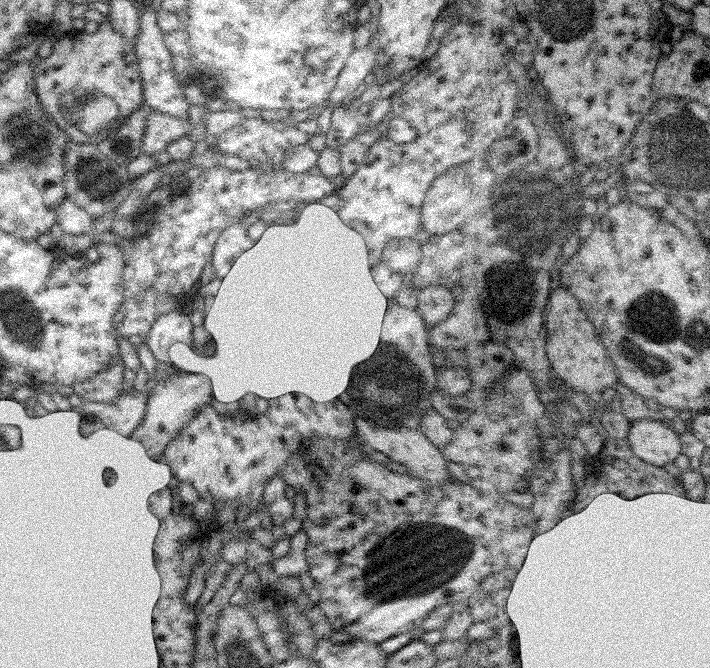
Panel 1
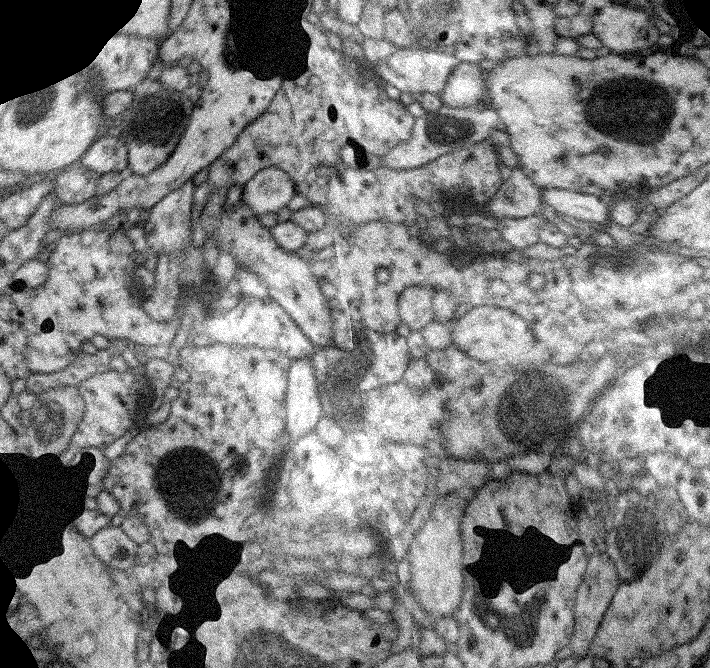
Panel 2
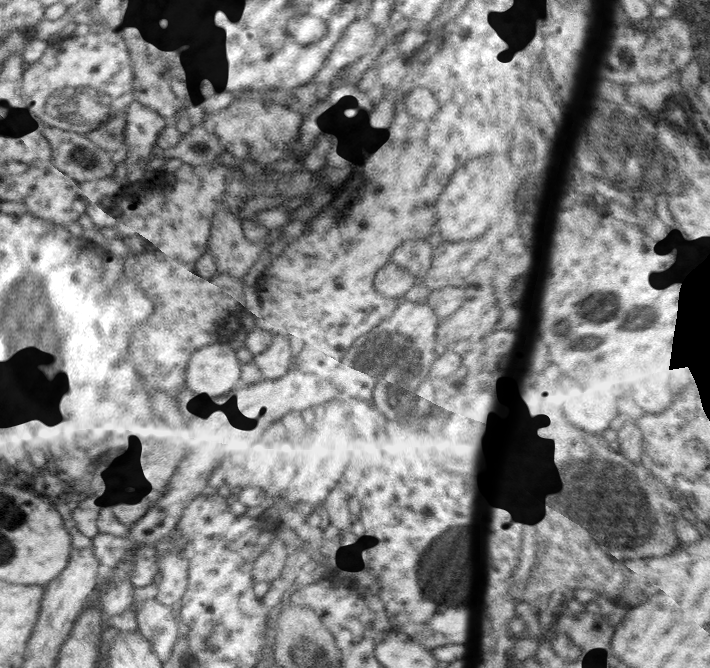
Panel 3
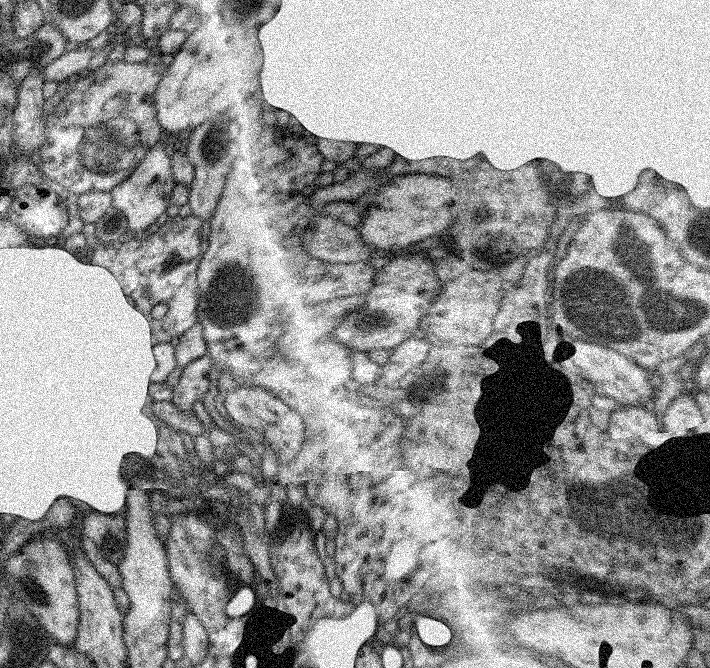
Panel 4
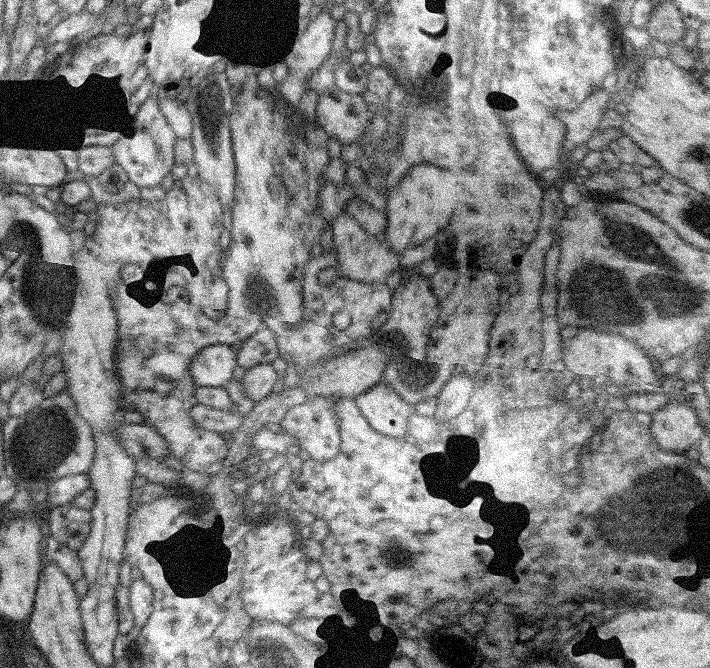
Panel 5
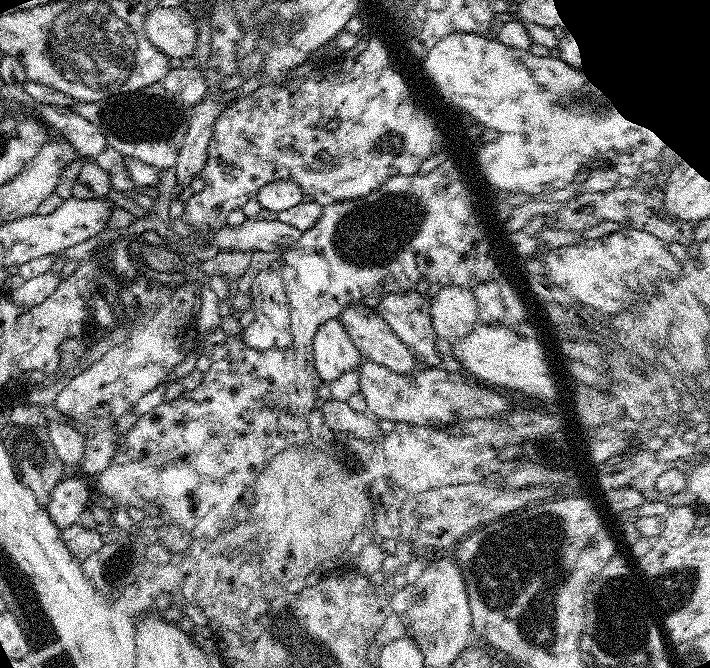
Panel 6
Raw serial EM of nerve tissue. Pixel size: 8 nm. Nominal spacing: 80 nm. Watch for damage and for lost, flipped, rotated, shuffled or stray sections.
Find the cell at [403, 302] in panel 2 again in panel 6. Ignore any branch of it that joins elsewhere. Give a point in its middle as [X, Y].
[452, 311]

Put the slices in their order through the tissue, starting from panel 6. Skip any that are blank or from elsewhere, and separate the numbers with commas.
6, 4, 5, 2, 3, 1

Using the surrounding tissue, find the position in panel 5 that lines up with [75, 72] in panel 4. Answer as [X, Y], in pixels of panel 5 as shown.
[62, 42]

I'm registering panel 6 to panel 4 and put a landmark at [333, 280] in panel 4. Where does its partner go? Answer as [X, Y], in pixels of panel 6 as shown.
[413, 335]

